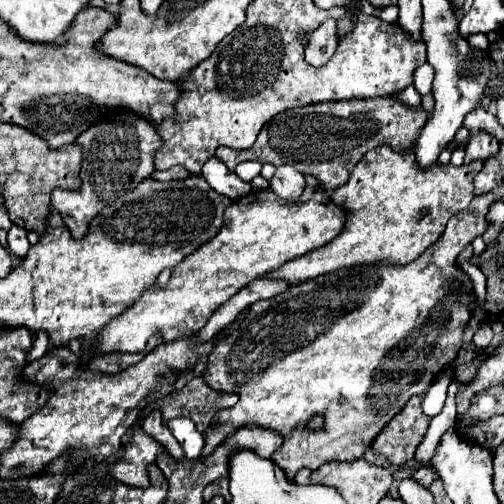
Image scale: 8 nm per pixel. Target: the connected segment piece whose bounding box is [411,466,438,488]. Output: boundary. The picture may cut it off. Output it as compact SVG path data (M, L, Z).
M432 466L421 467L411 476L412 479L417 480L425 487L429 487L430 484L438 477L436 470Z

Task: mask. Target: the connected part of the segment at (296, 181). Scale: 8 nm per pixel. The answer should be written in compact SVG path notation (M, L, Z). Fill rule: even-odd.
M282 166L282 168L276 168L276 174L274 178L270 180L270 188L284 200L288 202L296 202L302 194L306 186L306 180L302 174L298 174L294 168L290 166Z

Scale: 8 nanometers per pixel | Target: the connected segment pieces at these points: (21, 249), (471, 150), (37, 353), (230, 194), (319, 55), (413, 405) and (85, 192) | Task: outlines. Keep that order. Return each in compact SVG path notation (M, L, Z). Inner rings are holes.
M14 224L14 226L8 230L8 248L10 248L16 256L20 256L20 258L24 258L24 256L28 254L30 244L28 244L26 230L24 230L24 228L20 228L20 226Z
M484 130L472 134L468 146L466 146L466 156L464 156L464 164L468 162L474 162L474 160L480 160L480 162L486 162L488 158L492 158L494 154L498 154L500 150L500 144Z
M39 332L31 350L27 355L27 362L30 363L41 358L44 354L47 353L49 346L50 344L46 332Z
M210 158L204 168L202 168L202 176L206 178L206 182L222 196L230 198L230 200L238 200L246 194L252 192L252 186L244 180L240 180L232 170L226 168L226 164L218 158Z
M326 20L308 40L308 46L306 46L306 60L320 68L322 64L326 64L326 60L330 60L330 56L334 54L336 50L336 42L338 42L338 36L336 36L336 20Z
M412 396L406 408L378 434L372 444L372 452L384 454L394 466L402 466L412 460L430 424L430 418L422 412L420 404L422 396Z
M130 110L112 112L108 120L102 120L88 130L84 130L74 144L82 148L82 186L78 190L56 188L52 192L52 208L62 214L66 226L74 238L82 238L88 232L90 220L110 202L132 190L140 180L148 178L154 172L154 152L160 148L160 138L152 124L136 116Z

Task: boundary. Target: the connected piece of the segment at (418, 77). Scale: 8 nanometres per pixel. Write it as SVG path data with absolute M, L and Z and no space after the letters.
M422 64L416 72L414 72L414 86L416 90L424 96L430 92L432 88L432 78L434 78L434 68L430 68L430 64Z

